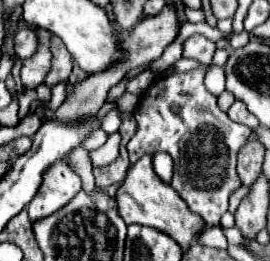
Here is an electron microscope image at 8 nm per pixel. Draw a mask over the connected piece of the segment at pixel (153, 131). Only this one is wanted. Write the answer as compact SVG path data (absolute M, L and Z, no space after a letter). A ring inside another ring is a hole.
M203 69L173 73L169 77L157 79L143 93L139 107L133 113L137 129L127 143L127 151L131 163L135 163L145 153L169 153L175 163L173 187L179 191L189 209L211 227L219 225L221 215L227 211L231 193L241 187L241 179L235 171L237 153L247 143L251 129L231 121L229 115L217 107L217 97L205 89L203 79Z

